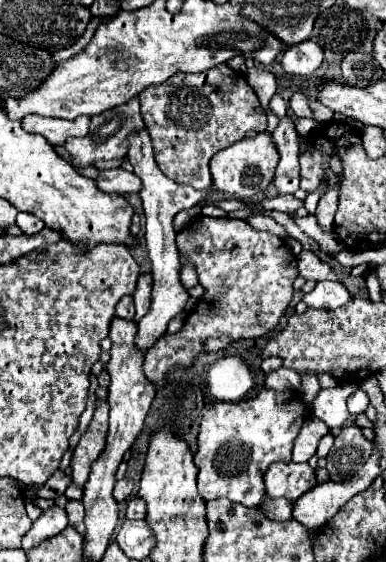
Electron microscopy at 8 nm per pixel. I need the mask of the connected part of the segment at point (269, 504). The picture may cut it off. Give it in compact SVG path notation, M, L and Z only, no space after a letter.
M266 497L262 507L264 507L264 511L268 511L268 515L272 515L272 519L280 519L280 521L292 519L294 503L288 499L268 499Z

